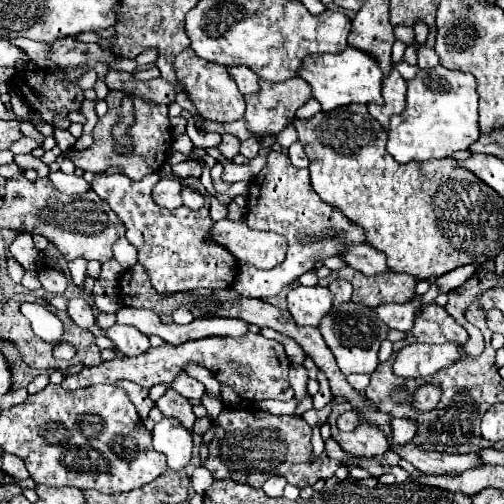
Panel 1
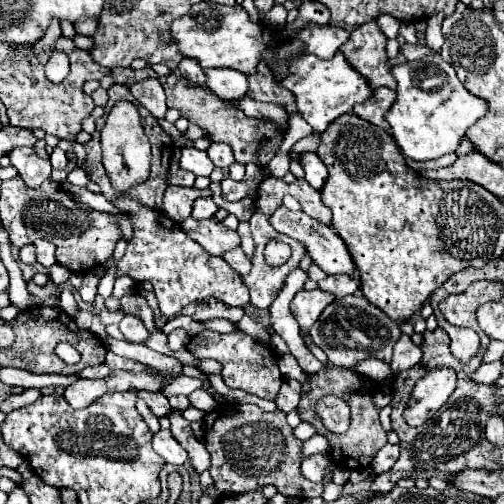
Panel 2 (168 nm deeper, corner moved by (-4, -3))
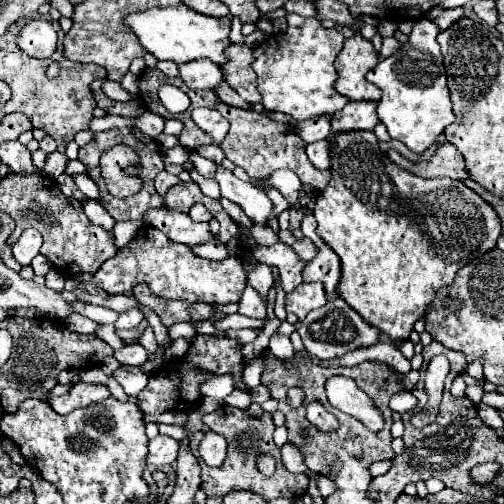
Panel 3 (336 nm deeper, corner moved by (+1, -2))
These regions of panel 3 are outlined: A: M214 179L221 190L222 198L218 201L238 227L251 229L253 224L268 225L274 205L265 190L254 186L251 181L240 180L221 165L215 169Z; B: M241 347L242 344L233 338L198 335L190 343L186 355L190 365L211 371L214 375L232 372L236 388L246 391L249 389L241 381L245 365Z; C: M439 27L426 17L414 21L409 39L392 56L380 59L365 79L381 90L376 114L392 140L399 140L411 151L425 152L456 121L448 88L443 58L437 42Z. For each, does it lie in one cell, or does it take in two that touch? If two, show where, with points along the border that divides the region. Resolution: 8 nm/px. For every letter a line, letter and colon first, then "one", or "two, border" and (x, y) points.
A: two, border (222, 197), (226, 197), (236, 203), (254, 223)
B: one
C: one

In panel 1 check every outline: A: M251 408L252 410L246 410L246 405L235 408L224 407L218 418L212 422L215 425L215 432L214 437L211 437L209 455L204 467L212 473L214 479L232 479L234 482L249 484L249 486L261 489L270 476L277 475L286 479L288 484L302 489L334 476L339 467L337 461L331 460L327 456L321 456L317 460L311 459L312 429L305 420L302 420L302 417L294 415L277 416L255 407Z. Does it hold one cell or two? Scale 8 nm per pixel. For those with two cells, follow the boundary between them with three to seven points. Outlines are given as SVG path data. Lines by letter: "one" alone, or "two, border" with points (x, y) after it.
A: one

